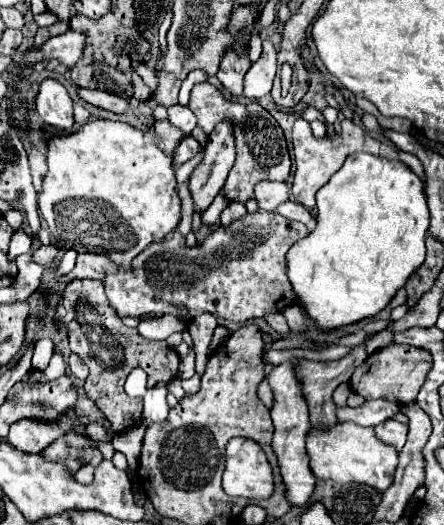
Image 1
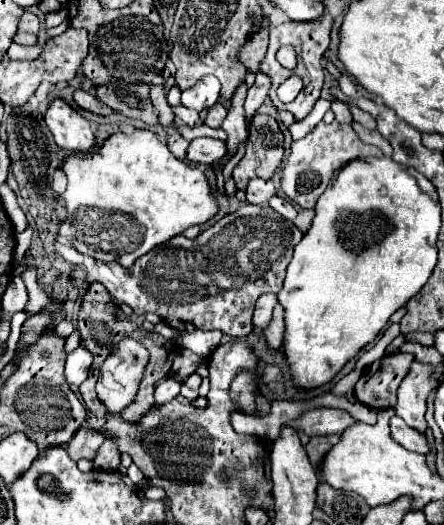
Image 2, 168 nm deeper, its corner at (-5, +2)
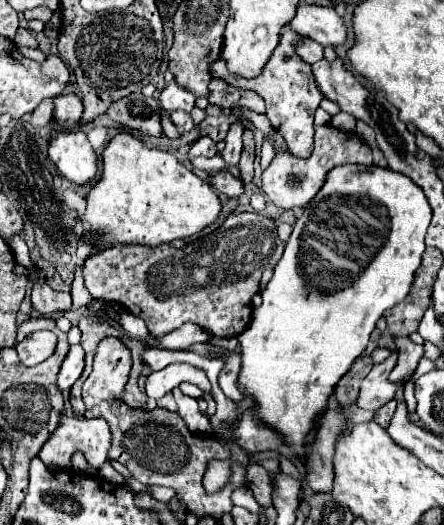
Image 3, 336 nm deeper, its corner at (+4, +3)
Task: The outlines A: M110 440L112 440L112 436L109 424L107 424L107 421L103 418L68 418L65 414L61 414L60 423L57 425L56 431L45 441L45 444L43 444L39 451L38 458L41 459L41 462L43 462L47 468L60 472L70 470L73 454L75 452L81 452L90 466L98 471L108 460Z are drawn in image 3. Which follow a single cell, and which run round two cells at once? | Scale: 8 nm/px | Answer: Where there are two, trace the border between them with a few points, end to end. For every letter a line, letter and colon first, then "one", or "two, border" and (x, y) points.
A: one

